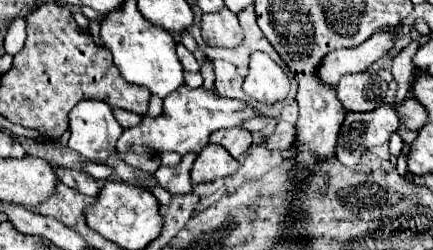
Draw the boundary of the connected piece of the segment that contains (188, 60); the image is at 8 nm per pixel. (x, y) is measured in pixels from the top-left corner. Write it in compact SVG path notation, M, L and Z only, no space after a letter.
M178 42L178 44L176 44L176 54L178 54L178 60L182 62L184 70L192 70L192 72L198 72L198 70L200 70L200 64L196 62L194 54L192 54L192 52L188 52L188 50L184 48L184 44L182 44L182 42Z

